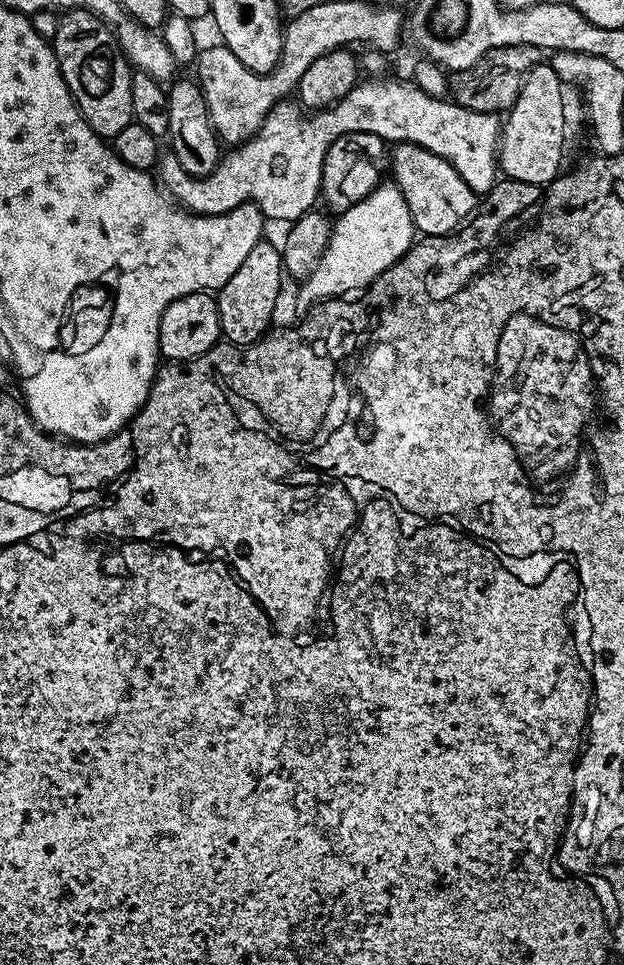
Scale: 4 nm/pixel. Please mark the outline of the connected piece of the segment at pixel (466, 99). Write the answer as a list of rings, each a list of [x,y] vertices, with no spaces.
[[[532,44],[496,47],[483,55],[473,67],[451,75],[451,97],[463,108],[478,113],[507,112],[517,100],[524,77],[528,75],[530,69],[541,63],[543,58],[543,51]]]

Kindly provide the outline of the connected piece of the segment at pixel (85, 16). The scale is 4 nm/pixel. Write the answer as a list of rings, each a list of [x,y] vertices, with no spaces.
[[[74,8],[59,17],[57,34],[50,43],[60,63],[62,78],[88,127],[97,136],[105,138],[122,134],[122,130],[126,130],[126,126],[134,120],[130,102],[130,82],[134,69],[124,57],[115,31],[93,12]]]

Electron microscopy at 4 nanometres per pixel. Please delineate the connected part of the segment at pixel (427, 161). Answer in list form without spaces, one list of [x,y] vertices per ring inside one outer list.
[[[417,144],[395,145],[390,158],[390,172],[394,174],[393,181],[406,200],[413,227],[425,237],[447,237],[457,231],[477,209],[477,193],[462,181],[452,164]]]

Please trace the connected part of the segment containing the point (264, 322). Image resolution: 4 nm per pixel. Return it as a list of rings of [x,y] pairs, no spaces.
[[[262,238],[246,254],[242,266],[215,293],[220,335],[230,344],[254,344],[273,327],[272,315],[280,300],[280,287],[286,281],[286,265],[279,247]]]

